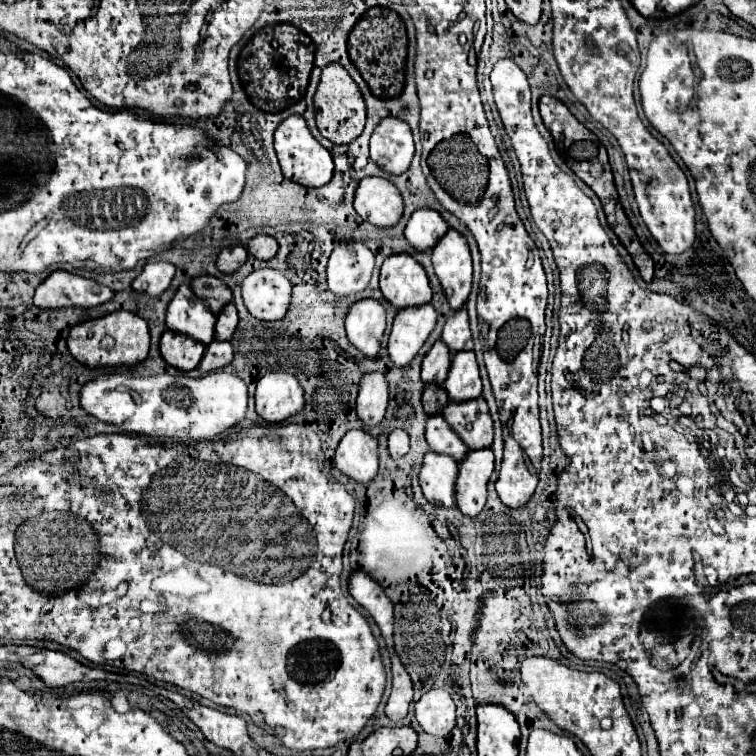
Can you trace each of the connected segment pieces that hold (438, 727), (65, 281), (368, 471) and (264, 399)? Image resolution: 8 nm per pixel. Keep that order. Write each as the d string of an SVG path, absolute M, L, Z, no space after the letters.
M431 689L415 703L415 717L425 733L445 737L455 727L455 703L445 689Z
M53 271L35 291L35 305L43 309L61 307L97 307L113 297L113 291L93 279L69 271Z
M365 429L347 431L335 451L335 467L357 483L369 483L377 475L377 439Z
M267 373L257 381L257 413L271 423L279 423L303 409L305 397L299 381L291 373Z

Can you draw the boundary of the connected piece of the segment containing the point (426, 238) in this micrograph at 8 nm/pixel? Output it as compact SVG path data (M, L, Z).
M419 207L405 227L405 237L415 249L425 251L435 247L435 243L447 233L447 229L449 225L439 211L431 207Z

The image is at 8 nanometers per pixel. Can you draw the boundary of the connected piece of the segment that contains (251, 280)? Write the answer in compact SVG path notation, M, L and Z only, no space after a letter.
M257 269L241 283L243 303L249 313L263 321L277 321L287 313L291 283L277 269Z

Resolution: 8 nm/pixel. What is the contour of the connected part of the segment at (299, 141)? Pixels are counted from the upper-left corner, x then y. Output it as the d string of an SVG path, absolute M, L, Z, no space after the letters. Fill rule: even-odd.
M289 115L275 129L275 151L281 163L281 171L287 179L305 185L305 187L321 187L333 177L333 159L331 153L311 135L307 123L301 115Z

